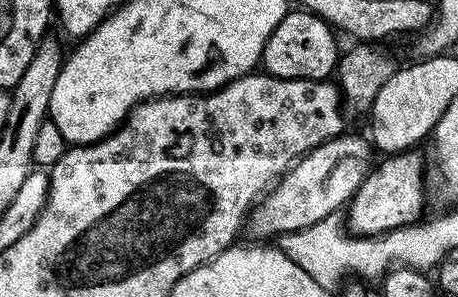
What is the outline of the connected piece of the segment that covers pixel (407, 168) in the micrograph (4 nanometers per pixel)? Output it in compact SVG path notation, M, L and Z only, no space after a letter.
M414 149L404 150L401 154L393 154L384 157L383 163L376 165L368 173L367 179L359 185L357 192L345 207L345 226L352 234L360 236L374 236L376 234L388 234L402 226L418 223L423 214L423 158Z

